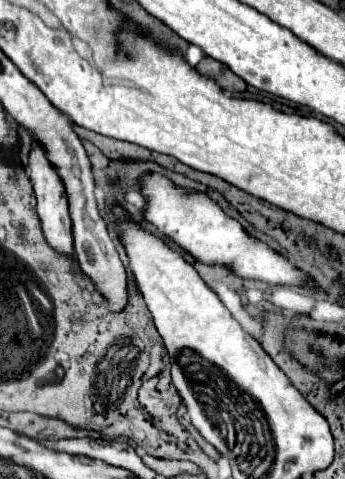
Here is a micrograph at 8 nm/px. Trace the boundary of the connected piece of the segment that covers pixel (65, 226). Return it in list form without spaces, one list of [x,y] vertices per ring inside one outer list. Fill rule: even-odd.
[[[33,140],[29,158],[27,158],[27,170],[29,178],[37,196],[37,212],[41,218],[45,240],[59,252],[71,254],[73,252],[73,236],[71,236],[71,220],[69,220],[69,202],[65,200],[65,188],[61,184],[61,176],[57,176],[57,168],[53,170],[53,164],[49,164],[49,158],[45,156],[45,148],[39,148]]]

